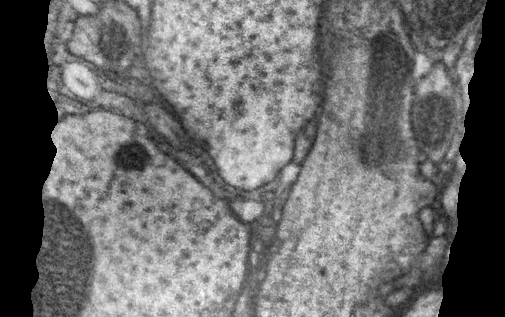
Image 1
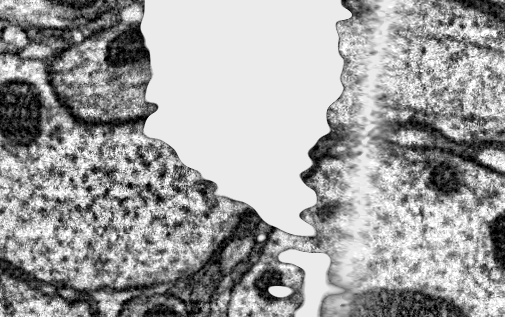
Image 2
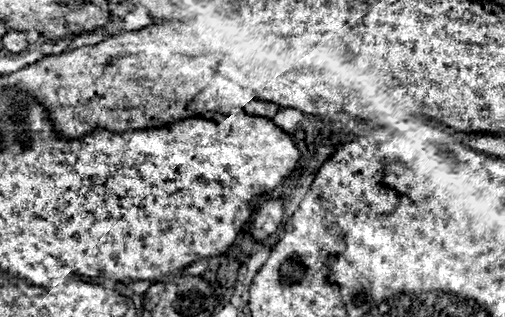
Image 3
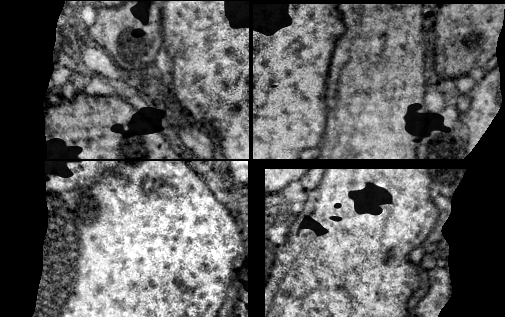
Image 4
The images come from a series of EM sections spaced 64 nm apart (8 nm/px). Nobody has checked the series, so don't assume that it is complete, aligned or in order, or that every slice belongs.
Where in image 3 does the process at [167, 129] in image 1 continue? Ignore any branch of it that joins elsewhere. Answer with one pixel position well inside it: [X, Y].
[266, 221]

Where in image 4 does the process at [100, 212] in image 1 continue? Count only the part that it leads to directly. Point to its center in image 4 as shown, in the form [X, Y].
[119, 235]

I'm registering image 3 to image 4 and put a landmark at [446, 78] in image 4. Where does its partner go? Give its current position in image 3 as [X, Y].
[117, 13]

